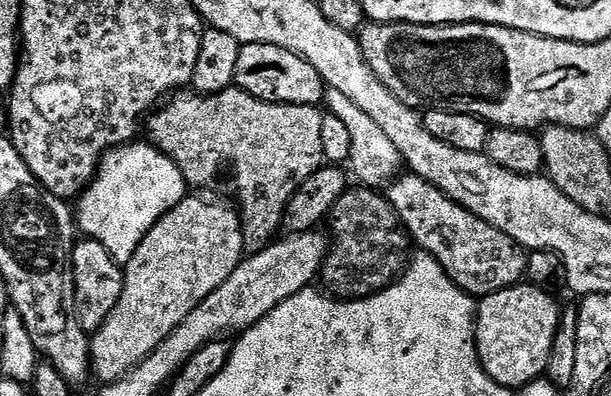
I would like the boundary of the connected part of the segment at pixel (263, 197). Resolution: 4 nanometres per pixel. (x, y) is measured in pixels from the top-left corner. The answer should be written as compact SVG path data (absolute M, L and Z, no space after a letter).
M235 86L215 94L184 95L188 94L173 95L163 107L147 117L147 139L152 147L176 163L189 189L220 188L228 184L229 190L236 192L237 198L244 203L242 216L246 221L247 235L251 239L252 236L256 240L262 239L263 224L275 216L277 219L278 214L287 210L290 198L300 189L302 182L325 163L322 150L325 113L311 104L271 104Z

